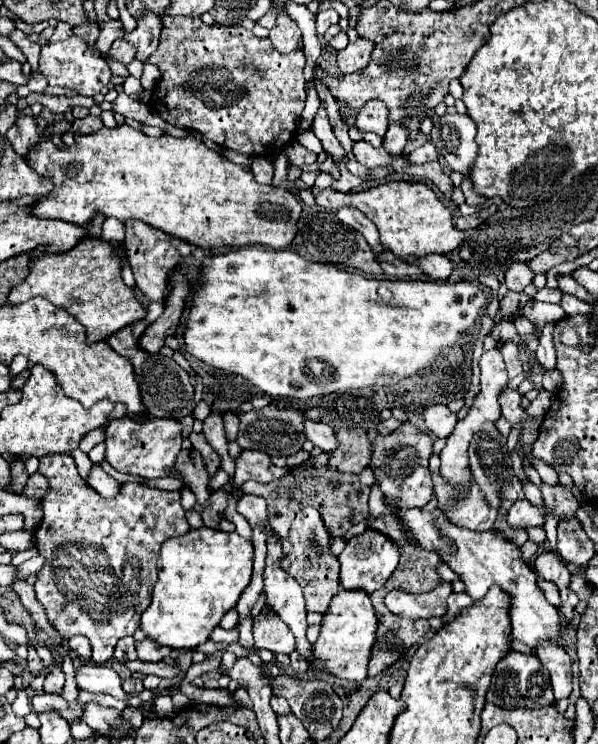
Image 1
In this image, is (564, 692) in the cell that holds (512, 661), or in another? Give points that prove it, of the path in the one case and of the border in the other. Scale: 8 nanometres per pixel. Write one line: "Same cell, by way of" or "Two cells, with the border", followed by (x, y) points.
Two cells, with the border (535, 652), (536, 657), (540, 659), (542, 665), (550, 672), (550, 683), (555, 700)

